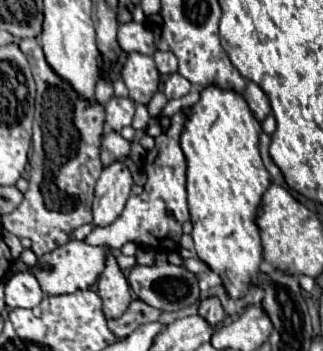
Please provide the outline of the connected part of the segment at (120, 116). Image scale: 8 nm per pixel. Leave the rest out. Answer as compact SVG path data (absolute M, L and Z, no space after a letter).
M113 96L105 106L105 122L119 132L125 126L131 126L135 114L135 102L131 98L117 98Z

